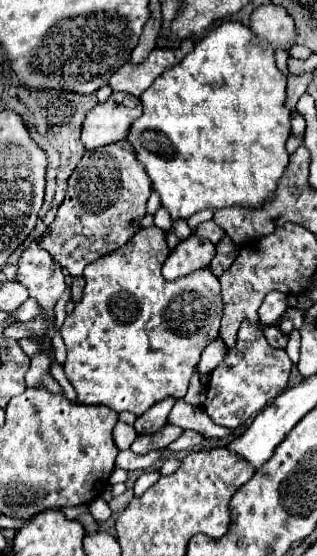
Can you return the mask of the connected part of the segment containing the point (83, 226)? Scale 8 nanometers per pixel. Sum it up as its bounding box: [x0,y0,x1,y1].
[42,140,150,276]

